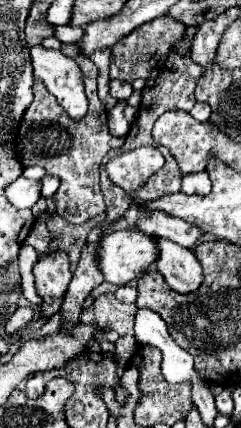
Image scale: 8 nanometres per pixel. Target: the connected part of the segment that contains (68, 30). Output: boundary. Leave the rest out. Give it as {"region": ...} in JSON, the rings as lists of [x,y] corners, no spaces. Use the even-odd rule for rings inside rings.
{"region":[[[68,24],[68,26],[58,26],[54,36],[56,36],[60,42],[80,42],[82,36],[84,36],[82,32],[84,32],[84,30],[82,30],[80,26],[70,26],[70,24]]]}

